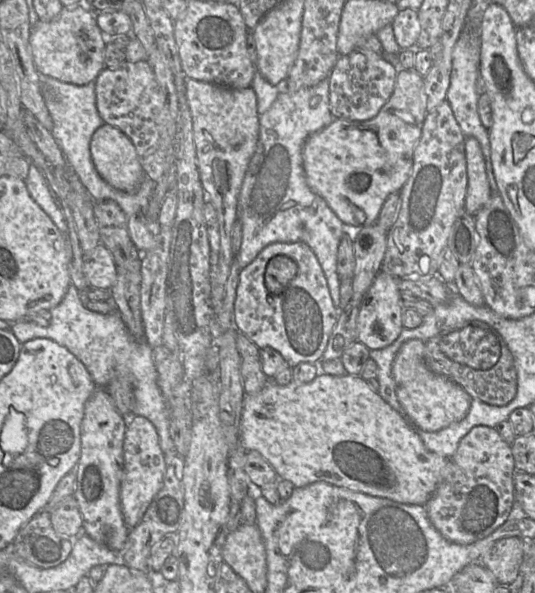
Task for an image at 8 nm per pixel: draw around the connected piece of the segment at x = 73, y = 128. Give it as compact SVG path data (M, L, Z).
M40 75L41 92L45 105L53 120L52 136L70 165L79 176L94 201L113 200L127 215L146 208L155 189L156 182L145 176L139 187L131 192L124 192L112 187L98 173L93 163L90 142L96 129L105 124L96 106L96 81L86 85L75 85L59 81L53 77Z

